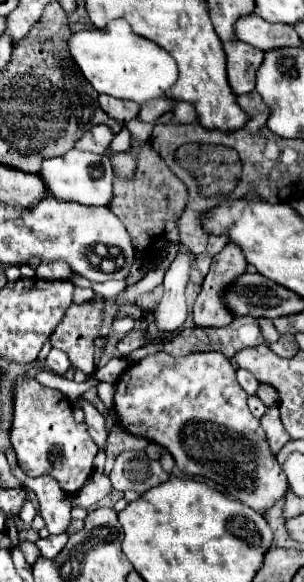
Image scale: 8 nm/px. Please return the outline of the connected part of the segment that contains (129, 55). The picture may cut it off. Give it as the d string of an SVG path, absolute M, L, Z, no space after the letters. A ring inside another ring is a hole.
M124 18L112 20L106 28L76 32L70 36L68 46L74 62L96 92L110 94L120 100L132 100L138 106L164 96L178 80L174 58L164 48L158 48L150 40L134 34Z

